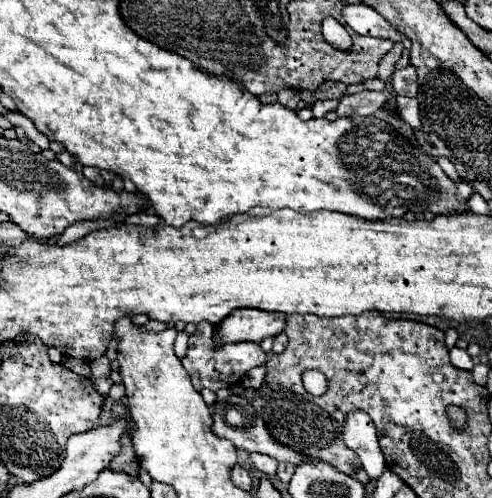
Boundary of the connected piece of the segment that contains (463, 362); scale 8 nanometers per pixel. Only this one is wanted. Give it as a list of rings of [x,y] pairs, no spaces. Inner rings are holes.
[[[458,347],[450,349],[450,363],[462,371],[472,371],[472,367],[474,367],[472,357],[466,353],[466,349],[458,349]]]

